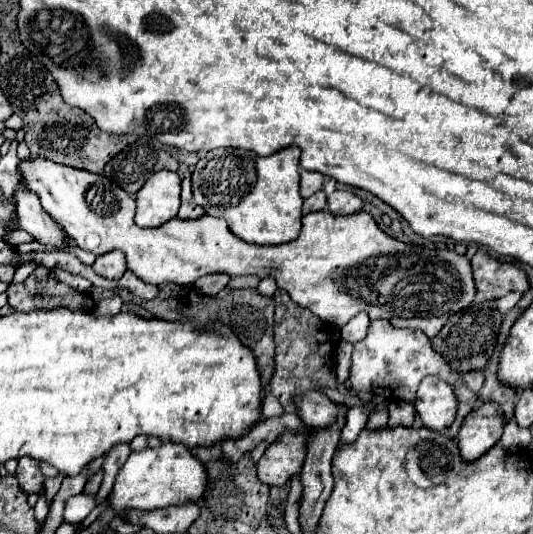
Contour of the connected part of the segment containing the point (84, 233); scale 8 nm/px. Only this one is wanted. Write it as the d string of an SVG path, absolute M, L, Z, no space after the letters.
M32 156L28 160L22 160L18 168L22 174L22 182L18 186L34 192L40 198L42 208L54 218L54 222L66 232L66 236L74 240L76 246L94 252L96 256L106 254L110 250L122 250L126 254L128 268L138 278L154 286L162 282L194 284L200 276L212 272L224 272L230 276L256 274L260 278L274 276L278 288L286 290L296 304L308 308L320 320L340 328L346 326L360 312L366 312L370 320L396 318L396 316L400 318L414 318L414 316L432 318L446 314L450 316L470 306L470 302L474 302L476 296L472 268L466 256L460 256L454 250L438 252L438 250L428 250L422 246L398 242L388 234L384 234L374 222L372 214L368 212L358 212L352 216L336 216L330 214L328 210L310 212L304 216L302 232L296 240L278 246L258 246L258 244L242 242L228 230L228 224L222 218L212 218L212 216L204 216L190 222L172 218L160 228L140 228L134 222L135 197L126 194L126 190L122 190L120 186L114 186L114 182L110 182L108 178L102 178L102 174L90 174L88 170L62 166L44 156Z

